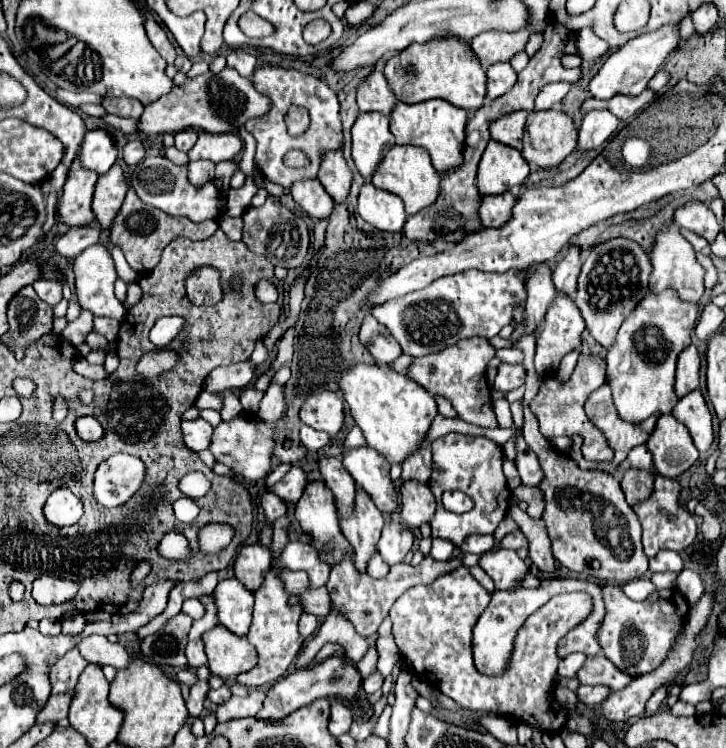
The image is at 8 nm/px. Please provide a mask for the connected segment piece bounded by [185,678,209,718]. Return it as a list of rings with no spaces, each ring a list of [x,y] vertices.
[[[197,678],[197,682],[191,686],[191,692],[189,692],[187,702],[185,702],[189,716],[193,716],[193,718],[199,718],[201,716],[203,700],[205,700],[205,692],[207,690],[209,690],[207,682],[201,680],[201,678]]]

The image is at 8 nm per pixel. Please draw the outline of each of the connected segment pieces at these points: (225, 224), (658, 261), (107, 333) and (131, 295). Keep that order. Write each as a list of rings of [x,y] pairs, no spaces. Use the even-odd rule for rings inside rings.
[[[224,215],[219,220],[219,227],[231,241],[240,241],[242,239],[243,221],[241,217]]]
[[[665,222],[661,226],[661,230],[655,234],[655,240],[653,240],[649,256],[651,256],[651,264],[653,264],[653,272],[651,272],[651,280],[649,280],[649,290],[661,292],[663,288],[675,288],[683,300],[699,302],[699,298],[705,292],[705,286],[703,286],[705,270],[697,262],[693,246],[681,236],[679,226],[675,222]]]
[[[95,318],[95,330],[101,332],[109,342],[115,342],[115,336],[119,332],[119,322],[111,318]]]
[[[129,282],[129,284],[127,284],[127,298],[123,305],[128,310],[135,306],[135,302],[139,302],[139,300],[141,300],[141,296],[143,296],[143,292],[141,292],[139,282]]]

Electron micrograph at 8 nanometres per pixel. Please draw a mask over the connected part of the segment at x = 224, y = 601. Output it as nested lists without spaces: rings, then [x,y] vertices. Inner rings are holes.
[[[231,578],[217,584],[215,600],[221,624],[237,636],[247,636],[253,614],[253,594],[239,580]]]

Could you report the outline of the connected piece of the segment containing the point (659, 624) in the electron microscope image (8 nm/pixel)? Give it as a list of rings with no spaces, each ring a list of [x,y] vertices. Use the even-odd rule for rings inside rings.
[[[605,586],[603,600],[607,608],[603,628],[599,630],[599,644],[603,648],[603,654],[619,670],[631,676],[641,676],[655,670],[665,660],[689,612],[689,604],[681,596],[679,588],[673,586],[667,590],[657,590],[657,594],[653,594],[653,602],[651,600],[635,602],[629,600],[617,586]]]

